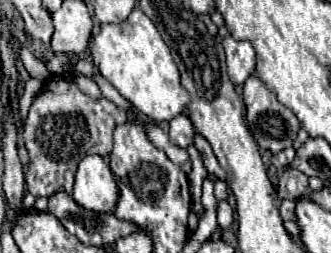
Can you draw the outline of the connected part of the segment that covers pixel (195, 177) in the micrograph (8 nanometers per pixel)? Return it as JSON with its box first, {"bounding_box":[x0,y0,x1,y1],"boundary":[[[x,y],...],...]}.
{"bounding_box":[188,145,206,213],"boundary":[[[194,145],[188,147],[188,155],[190,155],[190,161],[192,161],[192,173],[188,175],[190,179],[190,195],[192,195],[192,209],[202,213],[202,205],[200,205],[200,193],[202,193],[202,181],[204,181],[204,175],[206,175],[206,169],[198,157],[198,149]]]}

